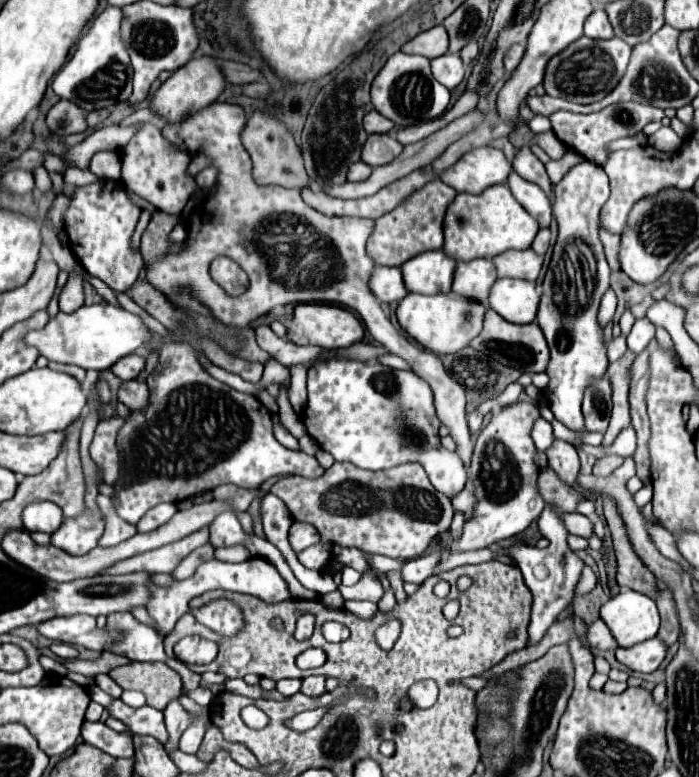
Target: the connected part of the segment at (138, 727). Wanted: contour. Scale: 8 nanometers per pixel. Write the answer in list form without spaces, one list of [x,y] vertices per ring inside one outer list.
[[[113,700],[107,706],[107,712],[121,720],[131,734],[149,734],[155,736],[159,742],[167,742],[167,730],[163,724],[163,712],[155,710],[151,706],[143,706],[143,708],[131,708],[127,704],[123,704],[121,700]]]

